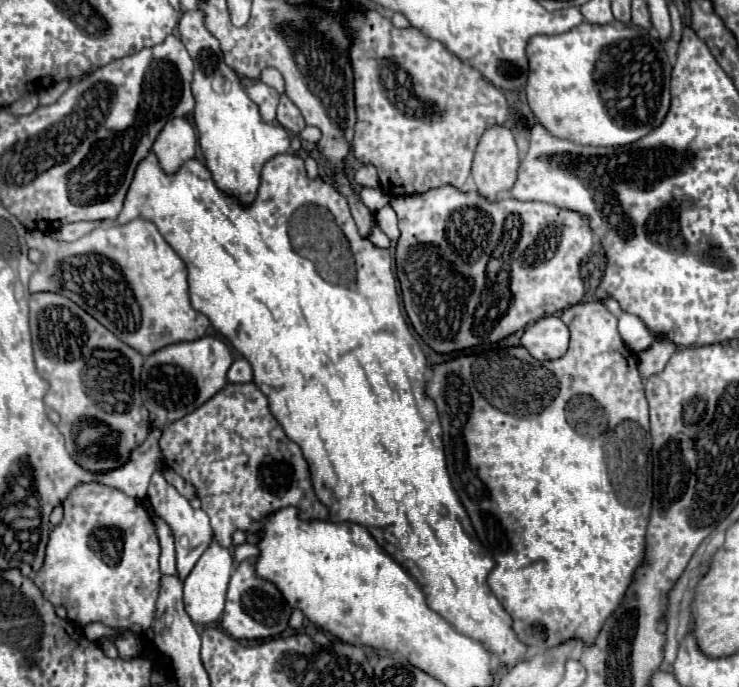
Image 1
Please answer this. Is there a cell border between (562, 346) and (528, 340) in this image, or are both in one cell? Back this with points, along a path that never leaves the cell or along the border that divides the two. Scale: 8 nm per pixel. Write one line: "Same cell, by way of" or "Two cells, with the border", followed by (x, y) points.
Same cell, by way of (561, 345)

